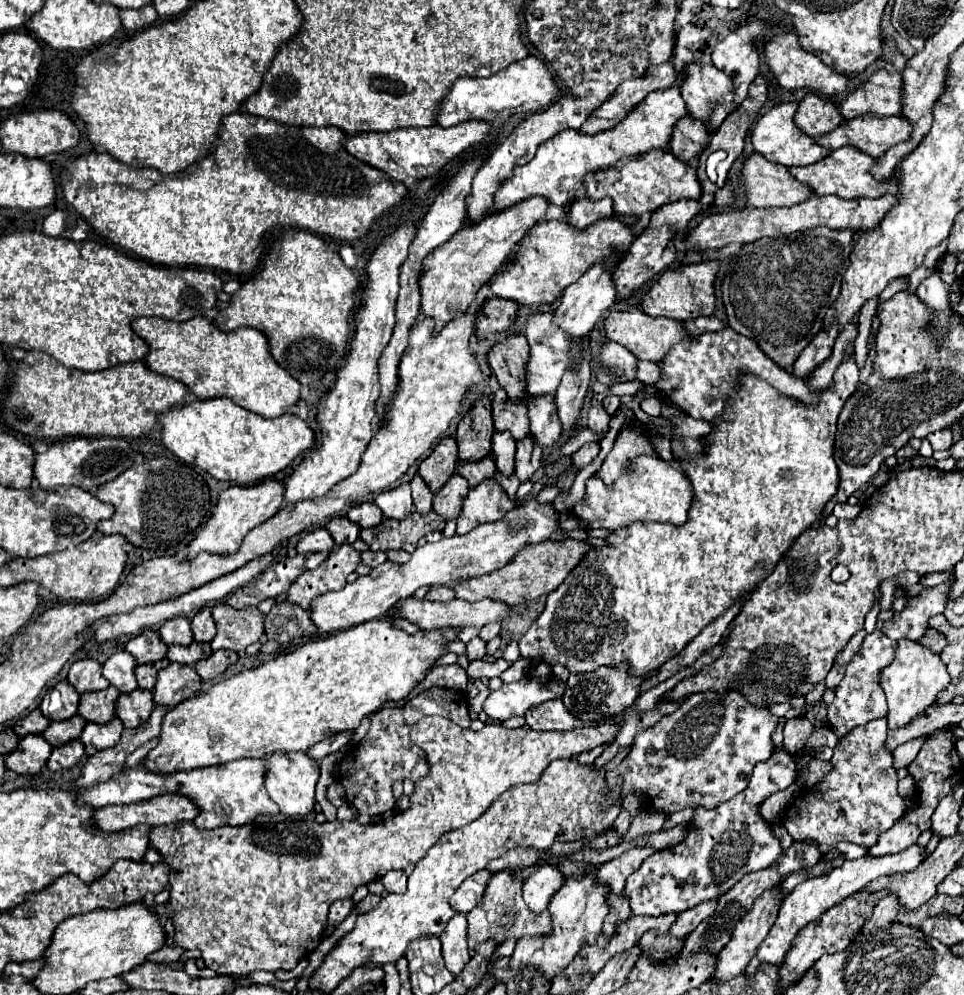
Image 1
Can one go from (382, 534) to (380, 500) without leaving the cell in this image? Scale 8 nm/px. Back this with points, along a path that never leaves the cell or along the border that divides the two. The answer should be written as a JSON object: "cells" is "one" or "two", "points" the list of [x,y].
{"cells":"two","points":[[384,519],[396,519],[402,521],[403,519],[406,519],[414,510]]}

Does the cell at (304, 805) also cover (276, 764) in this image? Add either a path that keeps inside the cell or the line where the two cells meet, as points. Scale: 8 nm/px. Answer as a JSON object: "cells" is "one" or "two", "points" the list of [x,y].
{"cells":"one","points":[[299,802]]}

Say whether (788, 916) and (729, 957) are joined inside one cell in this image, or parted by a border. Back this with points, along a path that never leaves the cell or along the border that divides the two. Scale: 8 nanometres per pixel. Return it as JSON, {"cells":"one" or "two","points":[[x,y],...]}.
{"cells":"two","points":[[744,974],[747,965],[756,955],[759,945],[769,934],[771,925],[775,923],[782,900]]}

